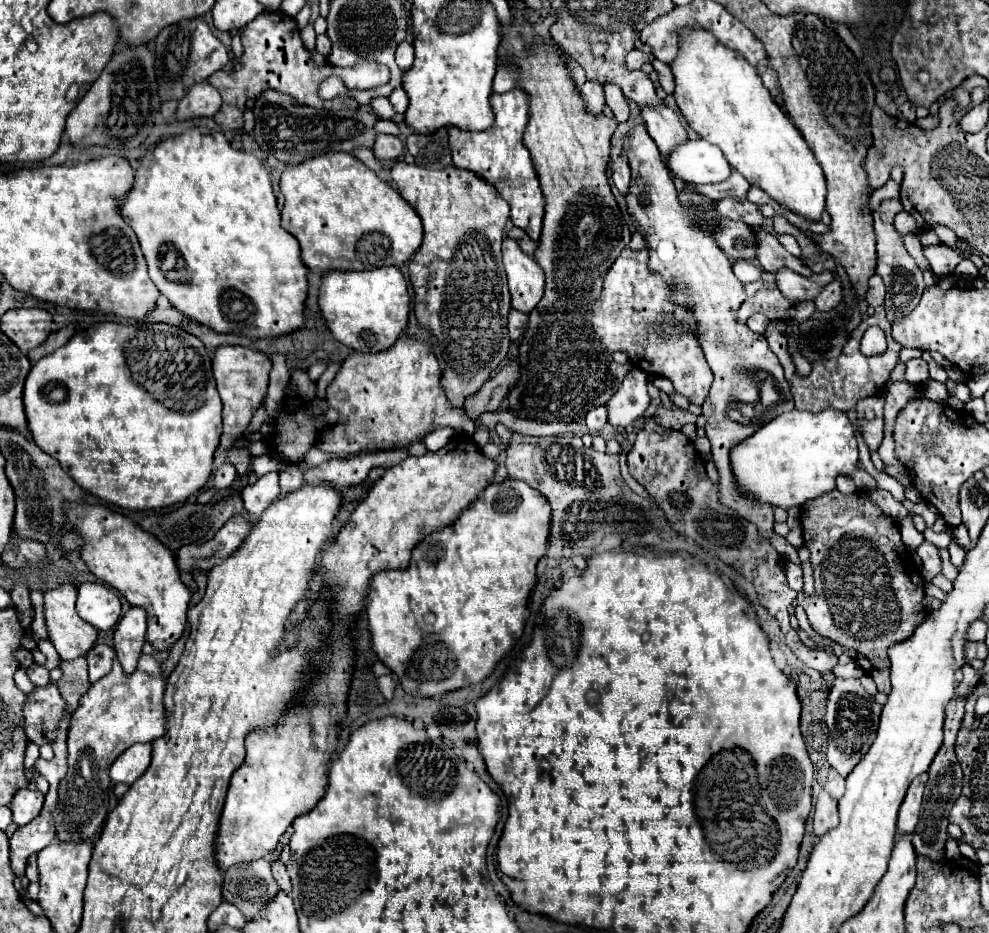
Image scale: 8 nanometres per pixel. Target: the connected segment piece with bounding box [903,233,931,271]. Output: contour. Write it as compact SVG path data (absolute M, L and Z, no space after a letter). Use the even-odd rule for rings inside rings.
M906 234L903 236L903 243L908 251L908 253L914 258L918 267L925 271L931 269L930 264L922 251L922 245L920 243L919 237L915 234Z

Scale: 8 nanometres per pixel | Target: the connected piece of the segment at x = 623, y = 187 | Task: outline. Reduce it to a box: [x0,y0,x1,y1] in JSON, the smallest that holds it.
[612,158,632,196]

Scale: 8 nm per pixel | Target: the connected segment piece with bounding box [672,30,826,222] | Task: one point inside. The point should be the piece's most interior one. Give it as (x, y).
(722, 99)

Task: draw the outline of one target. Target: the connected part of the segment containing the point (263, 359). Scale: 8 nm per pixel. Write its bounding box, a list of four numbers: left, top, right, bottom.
[212,346,272,450]

